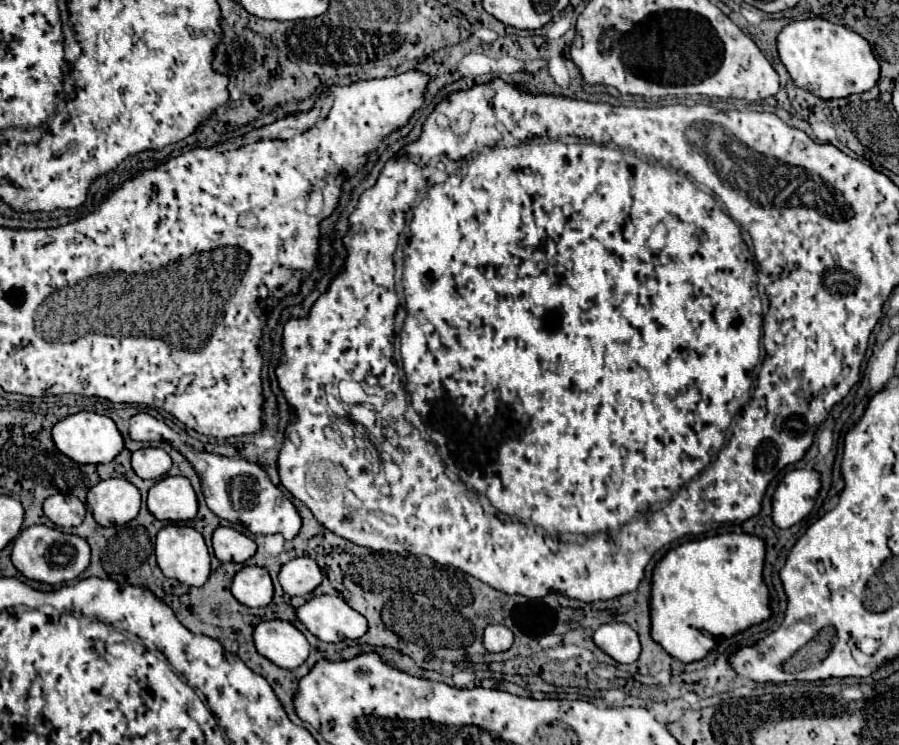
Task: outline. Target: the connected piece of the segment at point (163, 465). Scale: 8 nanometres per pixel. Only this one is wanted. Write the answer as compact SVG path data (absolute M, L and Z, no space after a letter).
M141 448L133 452L131 464L139 478L161 478L171 468L171 458L161 448Z

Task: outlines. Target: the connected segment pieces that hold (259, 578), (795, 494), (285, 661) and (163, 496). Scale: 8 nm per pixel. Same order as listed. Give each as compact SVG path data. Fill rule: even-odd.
M243 566L233 578L231 592L245 606L267 606L273 598L271 576L261 566Z
M791 470L779 482L773 494L773 522L779 528L791 528L803 520L821 488L819 474L815 470Z
M283 620L257 624L253 630L253 640L257 652L279 668L293 670L301 666L309 656L307 638L293 624Z
M167 476L151 486L147 508L157 520L185 522L197 514L197 498L185 476Z

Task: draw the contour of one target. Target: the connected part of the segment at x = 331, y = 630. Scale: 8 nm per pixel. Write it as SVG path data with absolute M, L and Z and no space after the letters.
M313 596L297 608L297 620L319 640L357 640L367 632L367 620L339 596Z

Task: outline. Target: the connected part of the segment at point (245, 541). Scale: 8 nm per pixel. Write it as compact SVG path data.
M219 526L213 532L213 552L221 562L245 562L255 554L255 550L255 542L233 528Z

